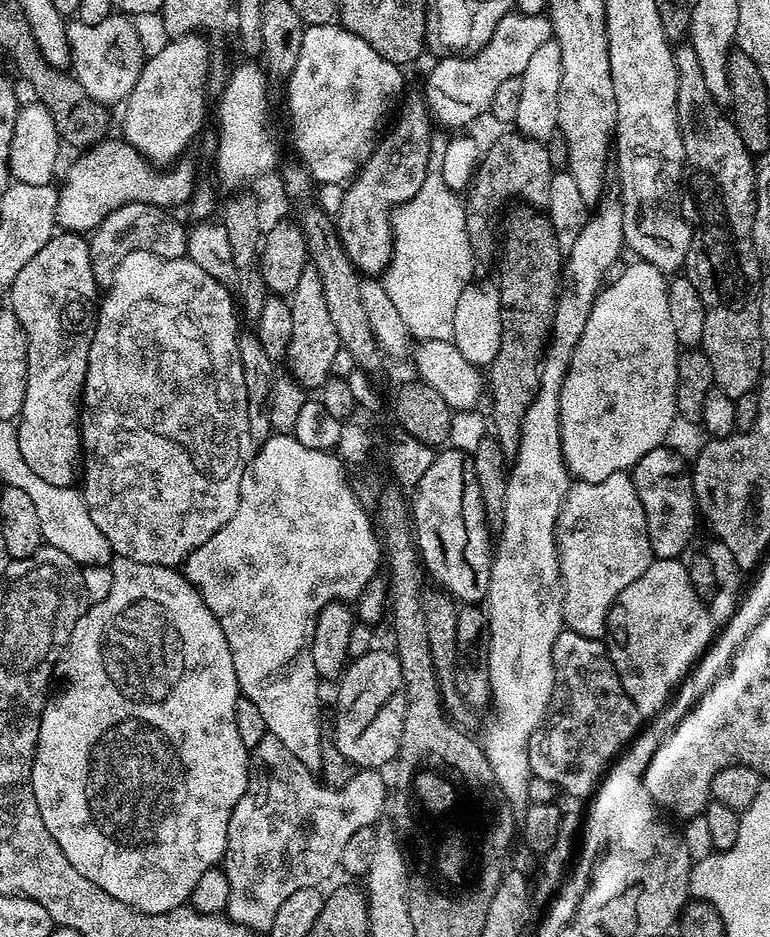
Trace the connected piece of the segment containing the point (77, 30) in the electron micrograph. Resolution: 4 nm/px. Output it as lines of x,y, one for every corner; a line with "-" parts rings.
113,14
97,24
68,24
68,42
74,53
74,75
85,87
86,94
100,104
123,105
144,70
146,51
139,30
131,23
135,24
127,15

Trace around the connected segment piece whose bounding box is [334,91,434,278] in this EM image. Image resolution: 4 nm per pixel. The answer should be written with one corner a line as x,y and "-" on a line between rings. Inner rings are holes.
419,91
410,93
408,97
406,96
407,95
403,97
403,100
405,99
404,109
401,110
400,117
398,117
396,120
396,125
394,125
389,132
387,129
387,131
385,131
383,135
379,137
376,149
374,149
374,151
370,154
370,158
366,163
364,163
364,165
362,165
362,167
360,167
360,171
352,177
350,183
347,185
347,187
345,187
341,208
338,209
334,215
334,231
340,238
340,245
342,245
342,247
346,250
346,254
348,255
349,259
352,260
352,265
356,268
356,271
363,274
365,277
379,277
381,273
383,273
384,269
388,267
388,263
392,257
391,211
396,207
397,204
406,203
410,198
414,198
414,194
418,194
418,190
422,190
422,182
426,182
426,178
428,177
428,173
430,171
430,165
428,165
428,163
430,163
431,160
433,163
434,160
434,152
432,156
432,128
434,129
434,121
431,112
428,110
428,104
424,101
423,95
421,95

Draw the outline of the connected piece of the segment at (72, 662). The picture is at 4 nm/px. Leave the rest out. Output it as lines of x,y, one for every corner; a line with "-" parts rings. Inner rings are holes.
113,555
110,567
113,572
113,585
110,586
109,596
105,600
93,603
85,611
84,615
80,617
80,621
76,623
72,631
72,640
69,641
66,650
66,661
68,660
68,686
58,700
54,701
55,699
53,699
47,705
40,720
40,744
36,748
36,761
32,763
32,789
34,790
34,798
38,802
38,810
42,814
42,820
46,822
46,828
50,830
50,834
54,834
54,840
58,842
58,846
62,846
62,852
66,854
66,858
70,858
70,862
74,865
74,870
78,870
78,874
82,874
82,878
90,878
90,882
94,882
94,886
106,890
106,894
118,898
118,902
126,902
130,906
137,908
140,912
145,912
146,914
162,914
175,908
185,907
191,901
194,886
198,886
198,878
202,878
202,874
206,874
206,870
217,867
224,859
226,830
230,826
230,814
234,810
234,806
238,806
238,798
242,798
242,794
248,788
250,750
242,742
242,738
238,738
238,722
234,722
234,706
237,700
241,699
242,693
236,681
232,651
226,642
226,634
222,630
220,620
208,608
202,598
200,589
188,581
188,577
184,575
183,571
177,570
176,568
158,566
157,564
134,562
130,558
117,555

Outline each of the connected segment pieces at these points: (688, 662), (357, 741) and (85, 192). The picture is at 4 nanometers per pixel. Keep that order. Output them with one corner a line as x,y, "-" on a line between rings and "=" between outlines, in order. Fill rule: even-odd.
677,558
653,559
642,578
634,578
634,582
630,582
630,586
626,586
626,590
622,590
622,594
618,594
618,598
610,606
606,629
608,653
614,662
614,670
618,670
618,678
626,694
645,721
652,722
655,716
660,716
664,712
665,725
671,726
678,723
688,711
689,697
676,696
676,691
687,680
689,683
696,665
700,663
714,639
714,621
710,615
709,605
704,604
707,604
705,597
699,596
694,586
690,586
687,563
=
380,646
372,651
355,657
344,669
343,676
338,681
340,689
336,692
336,725
330,732
330,739
338,748
338,754
349,764
360,770
384,770
384,767
395,761
400,753
402,742
402,722
406,718
406,694
404,693
404,671
400,658
395,651
388,652
=
107,138
78,156
68,168
64,185
61,183
58,188
60,198
56,218
59,227
66,232
91,234
111,212
124,204
142,202
176,210
179,204
187,205
191,201
192,193
198,187
196,168
188,158
161,170
123,138

